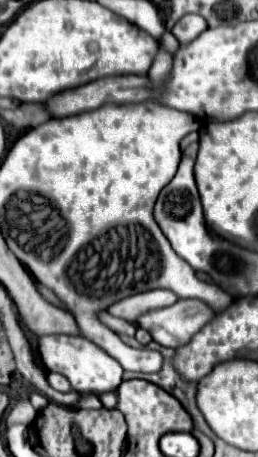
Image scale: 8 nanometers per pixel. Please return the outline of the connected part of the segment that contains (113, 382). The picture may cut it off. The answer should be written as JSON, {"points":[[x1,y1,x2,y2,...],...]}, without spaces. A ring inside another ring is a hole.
{"points":[[48,334,48,338,38,340,38,352,42,356,42,362,48,370,58,372,66,376,72,384,72,388,80,394,104,394,114,392,122,382,122,368,120,364,106,354,102,348,98,348,94,342,88,342,80,336,64,336,64,334]]}

